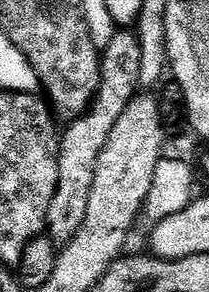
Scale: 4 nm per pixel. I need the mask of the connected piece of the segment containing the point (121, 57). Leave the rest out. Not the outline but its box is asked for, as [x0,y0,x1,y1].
[45,29,143,245]

